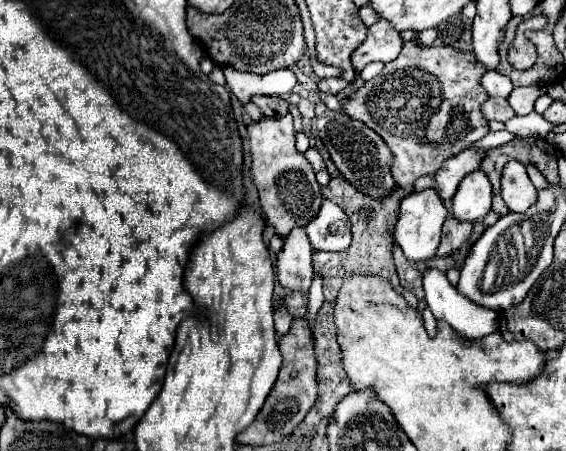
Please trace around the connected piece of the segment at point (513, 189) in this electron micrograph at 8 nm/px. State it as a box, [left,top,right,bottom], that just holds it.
[501,162,537,212]

